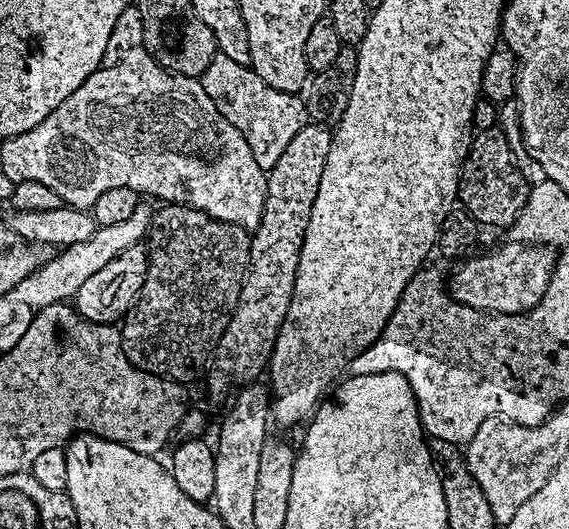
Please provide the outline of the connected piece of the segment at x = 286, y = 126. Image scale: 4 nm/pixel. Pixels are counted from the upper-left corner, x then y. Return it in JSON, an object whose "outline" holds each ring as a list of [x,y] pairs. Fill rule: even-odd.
{"outline":[[[220,54],[213,57],[211,66],[207,66],[207,70],[199,79],[203,90],[207,90],[207,94],[215,102],[219,114],[223,114],[223,118],[227,118],[227,122],[231,122],[231,126],[235,126],[235,130],[239,130],[243,138],[247,138],[247,146],[251,146],[251,154],[255,154],[255,162],[259,162],[261,169],[268,174],[275,166],[275,162],[282,157],[283,150],[291,142],[291,138],[306,126],[307,113],[304,99],[292,92],[275,90],[275,86],[267,86],[267,82],[263,82],[263,78],[259,78],[259,74],[255,74],[249,64],[240,64]]]}

